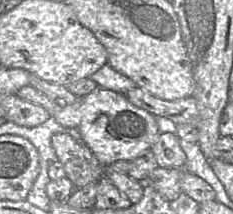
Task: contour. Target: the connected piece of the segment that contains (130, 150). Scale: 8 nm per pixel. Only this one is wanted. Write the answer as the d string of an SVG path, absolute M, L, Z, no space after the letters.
M31 86L20 88L16 95L44 107L68 132L76 134L103 166L109 166L118 160L129 162L135 159L151 148L159 134L154 115L133 105L123 93L99 86L78 98L75 103L64 107L55 104L44 93Z

